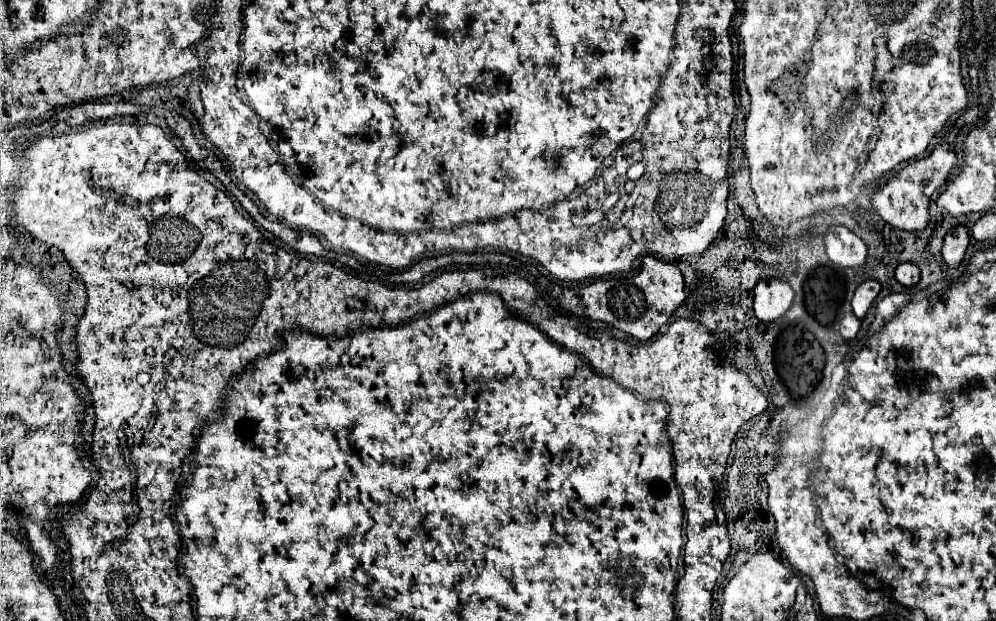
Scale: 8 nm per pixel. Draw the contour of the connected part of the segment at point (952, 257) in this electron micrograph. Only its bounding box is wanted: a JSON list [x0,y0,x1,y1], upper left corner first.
[941,226,969,268]

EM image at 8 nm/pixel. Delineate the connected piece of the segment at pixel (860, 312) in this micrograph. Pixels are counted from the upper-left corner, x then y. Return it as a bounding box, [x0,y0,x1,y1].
[853,280,881,318]

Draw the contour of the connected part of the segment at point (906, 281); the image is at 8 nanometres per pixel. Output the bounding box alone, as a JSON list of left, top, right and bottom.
[895,262,919,286]

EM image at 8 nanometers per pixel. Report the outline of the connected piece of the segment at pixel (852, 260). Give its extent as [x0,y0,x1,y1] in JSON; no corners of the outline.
[825,226,867,268]

